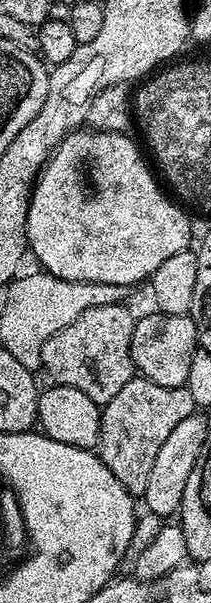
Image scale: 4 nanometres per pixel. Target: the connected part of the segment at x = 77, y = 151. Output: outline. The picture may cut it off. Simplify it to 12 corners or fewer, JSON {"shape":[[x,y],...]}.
{"shape":[[123,131],[44,164],[26,247],[71,282],[140,285],[192,223]]}

